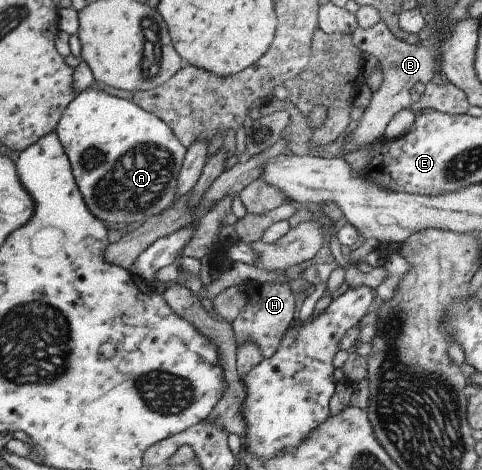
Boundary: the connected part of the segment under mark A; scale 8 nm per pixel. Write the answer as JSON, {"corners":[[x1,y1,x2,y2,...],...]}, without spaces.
{"corners":[[83,90,62,115,57,132,66,146,86,204,95,217,106,225,119,223,126,226,137,221,145,222,163,213,177,198,177,183,182,177,188,149,158,114,143,109,131,100,113,97,103,91]]}

